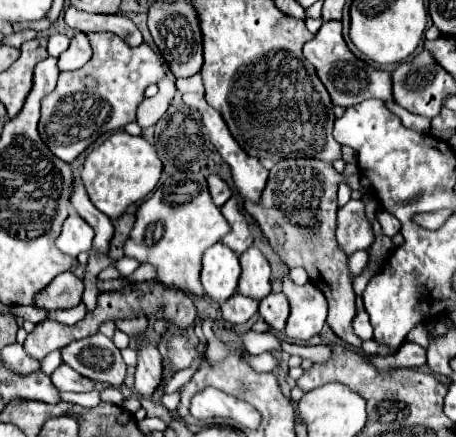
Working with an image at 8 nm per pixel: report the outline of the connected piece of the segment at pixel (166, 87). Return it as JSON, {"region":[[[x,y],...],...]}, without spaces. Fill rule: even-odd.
{"region":[[[165,77],[157,84],[159,86],[159,93],[151,99],[145,99],[139,107],[137,107],[137,125],[147,129],[151,125],[155,125],[163,113],[167,111],[173,95],[175,95],[175,81],[173,77]]]}

